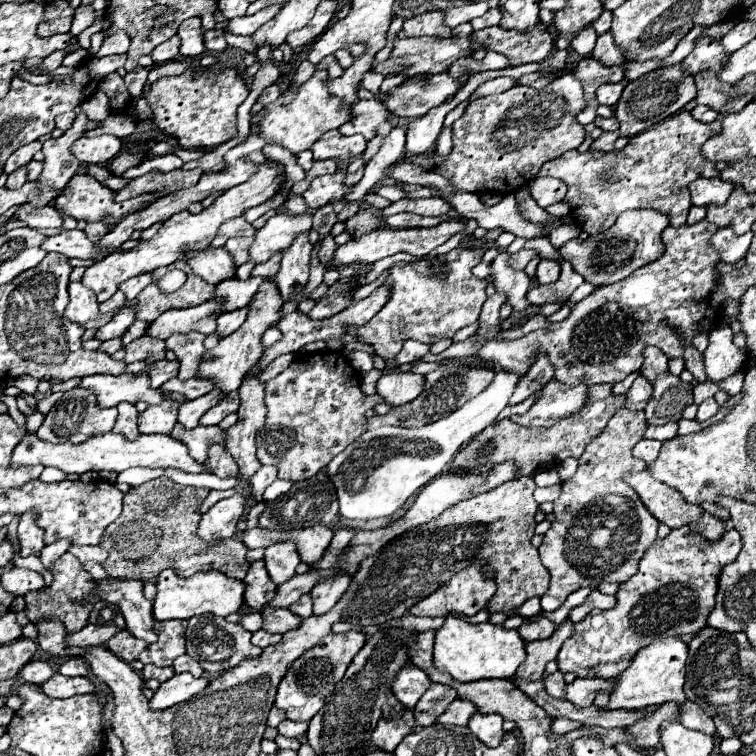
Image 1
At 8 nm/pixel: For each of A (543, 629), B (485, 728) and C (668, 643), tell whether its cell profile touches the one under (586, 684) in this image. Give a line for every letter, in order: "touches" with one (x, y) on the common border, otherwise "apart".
A: apart
B: apart
C: touches (616, 686)

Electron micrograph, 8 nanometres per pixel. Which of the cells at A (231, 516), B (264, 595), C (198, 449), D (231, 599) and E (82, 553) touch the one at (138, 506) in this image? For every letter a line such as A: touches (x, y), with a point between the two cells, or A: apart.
A: touches (207, 540)
B: touches (247, 572)
C: apart
D: touches (198, 571)
E: touches (105, 550)

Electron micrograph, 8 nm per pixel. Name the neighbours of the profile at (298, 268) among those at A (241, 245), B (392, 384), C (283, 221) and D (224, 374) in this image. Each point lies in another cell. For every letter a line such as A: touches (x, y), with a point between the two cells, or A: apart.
A: apart
B: apart
C: touches (292, 240)
D: touches (277, 288)

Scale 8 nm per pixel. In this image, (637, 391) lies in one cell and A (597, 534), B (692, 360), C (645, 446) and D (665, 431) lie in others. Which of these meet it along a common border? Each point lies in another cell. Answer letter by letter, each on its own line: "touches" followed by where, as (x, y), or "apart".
A: touches (632, 408)
B: apart
C: apart
D: apart

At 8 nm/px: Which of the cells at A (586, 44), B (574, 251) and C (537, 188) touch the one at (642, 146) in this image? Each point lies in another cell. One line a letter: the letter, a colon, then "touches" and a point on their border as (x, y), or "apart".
A: apart
B: touches (635, 209)
C: touches (559, 180)

